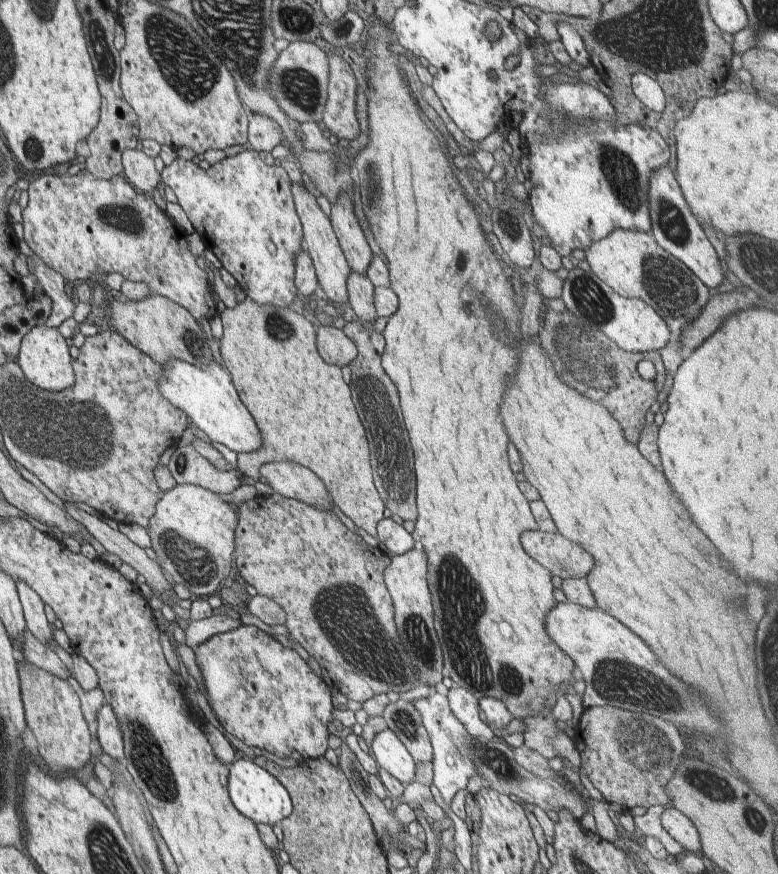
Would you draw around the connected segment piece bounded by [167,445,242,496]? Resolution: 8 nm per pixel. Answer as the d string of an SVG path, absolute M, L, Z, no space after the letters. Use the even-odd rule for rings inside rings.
M194 445L179 446L167 467L178 485L198 485L223 496L228 496L241 485L240 471L219 471Z

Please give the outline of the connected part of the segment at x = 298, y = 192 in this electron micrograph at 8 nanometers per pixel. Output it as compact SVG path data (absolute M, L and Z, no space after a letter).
M292 182L291 191L295 209L298 211L302 223L304 250L312 259L318 282L329 299L335 303L346 305L348 303L347 278L352 270L332 228L329 216L322 211L314 194L310 193L304 185Z

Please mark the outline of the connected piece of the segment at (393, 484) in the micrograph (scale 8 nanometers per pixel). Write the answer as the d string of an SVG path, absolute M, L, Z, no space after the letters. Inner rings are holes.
M362 320L361 322L347 322L342 329L358 349L358 356L349 366L352 372L350 388L359 417L366 428L366 436L370 440L371 467L375 487L388 508L390 516L396 514L406 522L408 520L415 522L418 518L418 509L414 452L412 452L412 446L404 428L404 418L400 412L396 386L381 365L381 356L385 351L384 335L374 330L372 324L364 323ZM368 398L376 402L368 402Z

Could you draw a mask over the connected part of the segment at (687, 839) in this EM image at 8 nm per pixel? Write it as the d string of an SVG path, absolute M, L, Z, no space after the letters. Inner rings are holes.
M676 807L666 808L664 810L661 814L661 825L686 852L690 851L700 854L701 844L697 828Z

